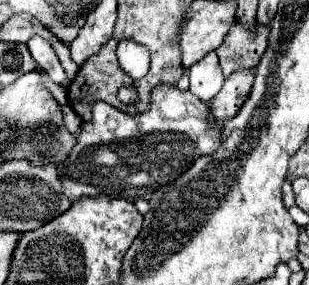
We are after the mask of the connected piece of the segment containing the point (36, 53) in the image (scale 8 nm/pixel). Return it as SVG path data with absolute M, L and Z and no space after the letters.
M36 35L26 45L28 45L34 61L38 63L38 69L46 71L54 83L58 83L58 85L68 85L70 83L60 61L58 61L58 57L56 57L56 53L54 53L54 49L50 47L48 41L44 41L42 37Z

